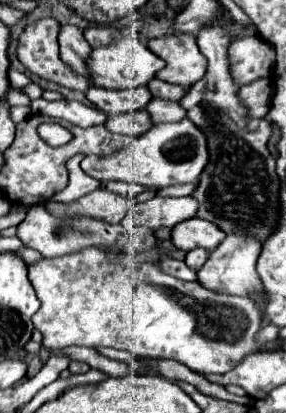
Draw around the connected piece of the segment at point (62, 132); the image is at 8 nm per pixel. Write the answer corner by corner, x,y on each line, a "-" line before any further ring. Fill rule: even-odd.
41,124
39,126
39,136
49,144
49,146
61,146
71,142
71,132
63,128
61,124

